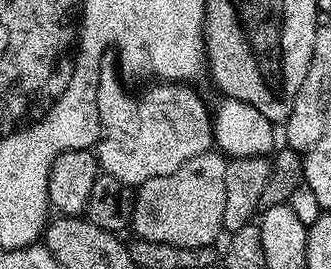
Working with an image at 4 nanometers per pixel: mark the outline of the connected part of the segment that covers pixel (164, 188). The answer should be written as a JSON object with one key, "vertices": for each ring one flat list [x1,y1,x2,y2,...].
{"vertices":[[208,151,189,159,172,174,143,182,134,196,129,222,130,228,135,228,134,236,144,241,173,243,177,247,214,246,219,233,224,232,227,162,222,152]]}

